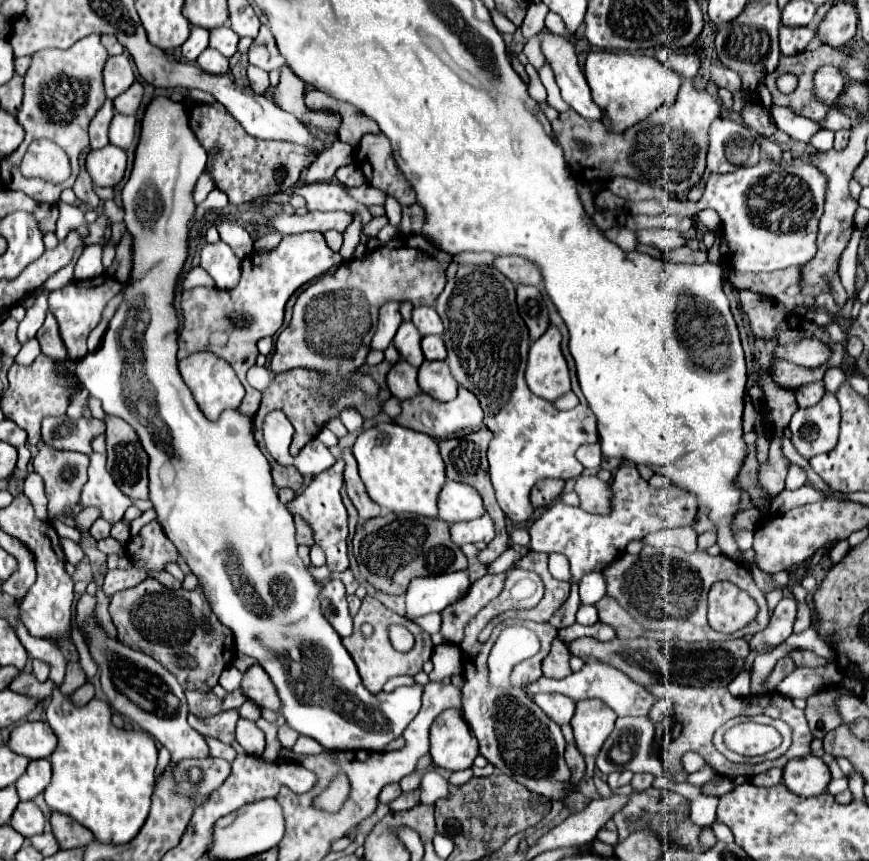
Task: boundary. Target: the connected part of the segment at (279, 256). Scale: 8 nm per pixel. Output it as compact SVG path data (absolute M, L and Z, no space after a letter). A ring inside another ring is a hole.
M320 233L284 235L276 249L256 251L244 257L242 279L234 289L222 291L216 287L194 287L190 291L184 291L182 303L180 303L184 323L178 337L180 341L178 359L184 359L200 351L210 351L226 359L234 367L238 379L246 389L246 397L238 411L248 417L254 417L256 411L260 409L262 393L248 385L246 371L256 363L256 357L258 357L256 343L266 335L274 335L282 327L284 305L296 289L328 273L340 263L342 263L340 255L328 249Z

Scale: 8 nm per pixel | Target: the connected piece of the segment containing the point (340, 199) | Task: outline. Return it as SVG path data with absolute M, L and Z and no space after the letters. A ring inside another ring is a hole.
M340 183L300 185L296 193L306 199L308 211L346 211L350 215L358 215L361 223L368 223L372 219L368 207L350 197L346 187Z

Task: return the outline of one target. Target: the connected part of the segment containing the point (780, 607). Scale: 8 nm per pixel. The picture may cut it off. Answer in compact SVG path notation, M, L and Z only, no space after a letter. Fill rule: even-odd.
M784 595L782 601L772 611L768 627L758 631L752 637L750 647L764 649L764 647L776 647L776 645L784 643L792 635L794 619L796 619L796 599L792 595Z

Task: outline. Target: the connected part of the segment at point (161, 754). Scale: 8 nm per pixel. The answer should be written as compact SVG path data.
M161 747L158 751L158 762L155 769L155 780L157 781L162 777L162 773L168 766L171 760L171 755L165 747Z

